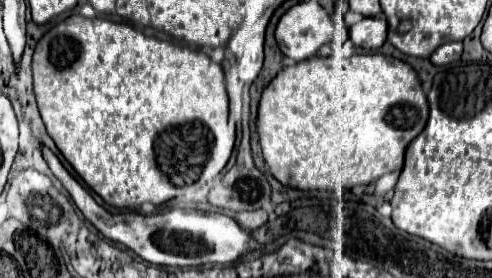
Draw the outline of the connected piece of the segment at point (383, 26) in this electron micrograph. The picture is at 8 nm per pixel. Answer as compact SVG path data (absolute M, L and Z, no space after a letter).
M384 16L364 18L350 28L350 40L364 50L376 50L386 42L388 22Z

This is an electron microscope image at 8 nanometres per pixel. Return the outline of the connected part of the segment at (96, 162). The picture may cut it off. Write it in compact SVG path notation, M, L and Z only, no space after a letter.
M72 14L70 18L62 20L56 24L50 32L46 32L36 50L34 50L34 94L36 102L40 108L40 116L46 124L46 130L62 156L70 162L70 166L78 172L78 176L110 206L114 208L140 208L144 202L150 202L154 206L160 206L180 194L180 188L186 186L188 182L194 184L204 170L208 170L208 180L216 178L222 168L228 164L236 134L230 132L228 128L228 94L226 94L226 84L224 84L224 72L222 66L210 60L204 52L200 50L190 50L178 44L172 44L168 40L158 40L144 36L140 30L132 26L122 26L122 24L110 24L110 20L102 18L84 18L80 14Z

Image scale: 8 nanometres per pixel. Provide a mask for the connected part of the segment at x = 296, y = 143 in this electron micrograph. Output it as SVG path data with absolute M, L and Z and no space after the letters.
M354 54L352 58L314 56L314 58L308 58L308 60L298 62L294 66L288 66L284 70L280 70L278 76L264 88L262 98L260 98L260 108L258 108L258 136L260 136L260 146L262 146L264 160L270 168L270 172L274 174L274 178L280 184L292 186L292 188L298 188L298 190L334 190L334 192L342 192L342 190L350 190L358 184L370 184L376 178L380 178L382 174L402 170L404 150L424 130L426 122L428 122L428 100L426 100L426 94L420 86L416 70L406 62L402 62L398 58L392 58L392 56L384 56L384 54Z

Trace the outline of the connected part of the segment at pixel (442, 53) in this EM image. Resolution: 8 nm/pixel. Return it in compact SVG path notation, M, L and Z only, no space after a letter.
M446 42L434 50L430 60L436 66L444 66L444 64L450 64L454 60L460 60L460 54L462 54L462 42Z

